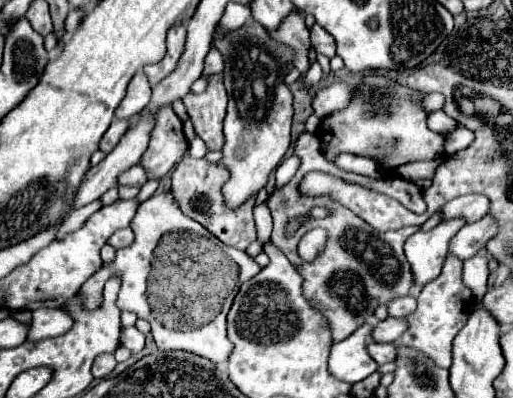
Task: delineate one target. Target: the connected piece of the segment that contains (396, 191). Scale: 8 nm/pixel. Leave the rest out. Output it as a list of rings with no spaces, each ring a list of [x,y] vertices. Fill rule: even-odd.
[[[303,133],[297,139],[295,153],[301,157],[299,171],[295,173],[295,177],[287,185],[277,187],[265,201],[269,211],[271,211],[271,217],[273,217],[271,243],[275,247],[279,247],[279,251],[293,263],[297,273],[303,277],[305,299],[309,299],[309,303],[313,303],[313,309],[317,309],[327,319],[333,343],[339,343],[339,341],[347,339],[357,327],[361,327],[373,315],[377,305],[383,305],[389,299],[407,295],[411,291],[413,277],[411,277],[409,263],[403,255],[403,243],[407,241],[409,235],[417,233],[419,227],[407,227],[407,229],[399,229],[399,231],[375,231],[363,219],[359,219],[355,213],[351,213],[349,209],[345,209],[340,203],[333,201],[326,195],[301,197],[297,193],[299,181],[309,171],[325,171],[331,175],[339,175],[345,181],[361,183],[363,187],[385,193],[389,197],[401,201],[403,207],[407,207],[409,211],[413,211],[417,215],[421,215],[425,211],[425,203],[421,197],[421,189],[413,181],[405,181],[397,175],[391,175],[387,179],[385,177],[383,179],[369,179],[365,175],[349,173],[349,171],[339,169],[335,163],[329,163],[321,153],[321,145],[317,143],[317,135],[313,135],[313,133]],[[311,207],[327,207],[329,215],[325,219],[305,219],[303,227],[291,239],[285,239],[283,227],[287,225],[287,219],[305,217]],[[317,227],[327,231],[327,243],[315,261],[303,261],[297,253],[297,245],[307,231],[317,229]]]

